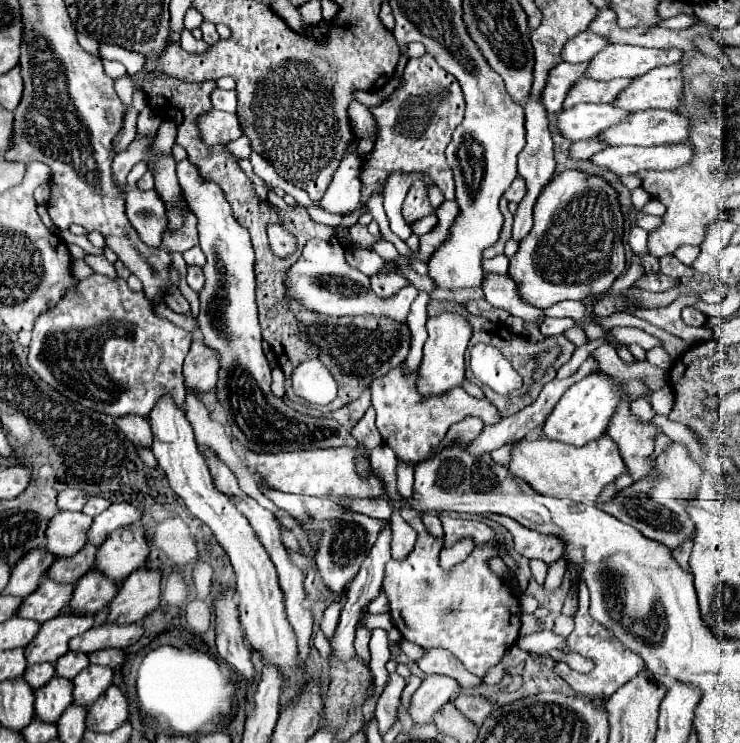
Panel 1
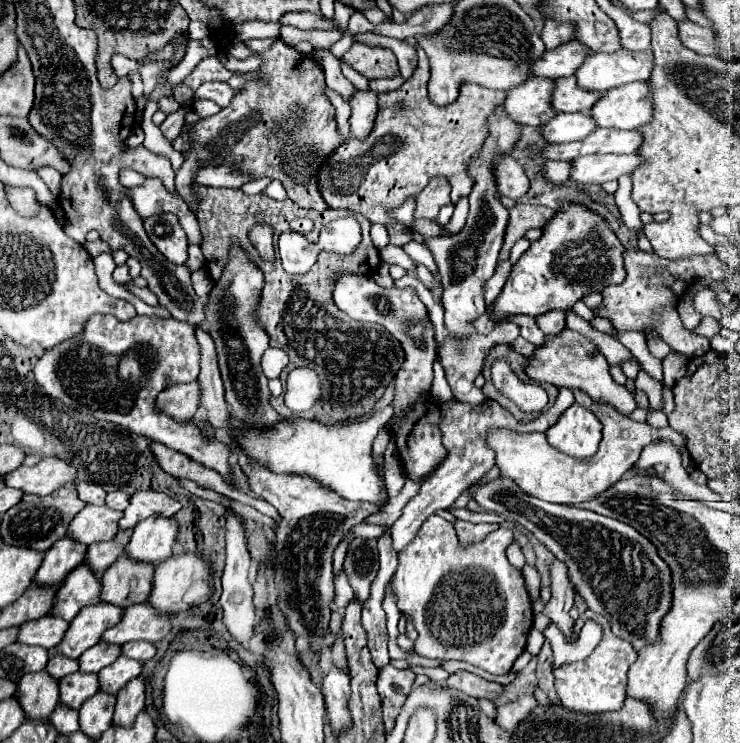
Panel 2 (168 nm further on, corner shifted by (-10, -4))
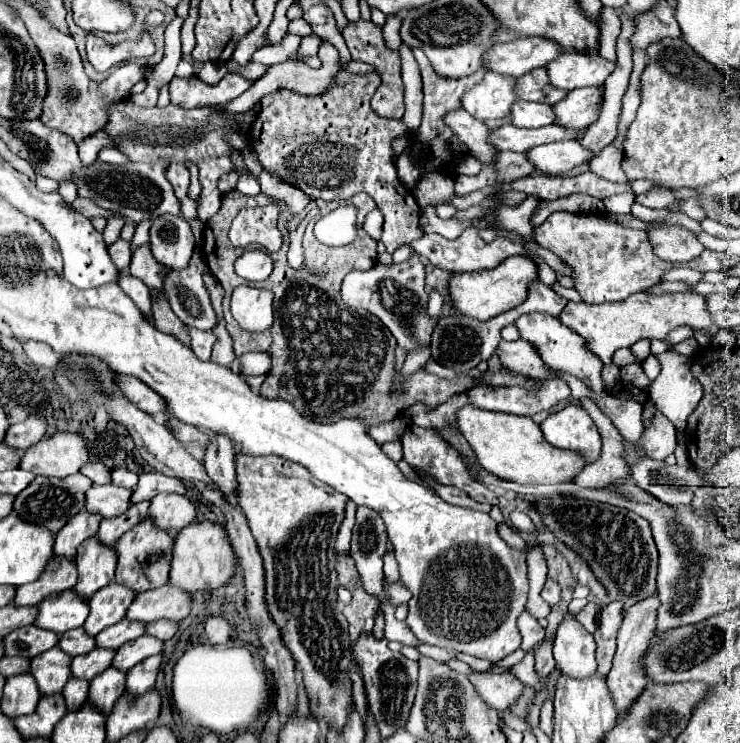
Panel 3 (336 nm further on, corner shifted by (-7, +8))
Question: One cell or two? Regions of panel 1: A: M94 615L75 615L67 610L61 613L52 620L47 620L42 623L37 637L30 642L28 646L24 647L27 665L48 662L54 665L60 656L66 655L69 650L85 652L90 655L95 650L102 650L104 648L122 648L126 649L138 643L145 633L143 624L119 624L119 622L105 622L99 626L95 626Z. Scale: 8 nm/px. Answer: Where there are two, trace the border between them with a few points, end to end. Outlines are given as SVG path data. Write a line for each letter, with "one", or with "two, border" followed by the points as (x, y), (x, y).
A: two, border (94, 625), (74, 636), (68, 642), (69, 649)

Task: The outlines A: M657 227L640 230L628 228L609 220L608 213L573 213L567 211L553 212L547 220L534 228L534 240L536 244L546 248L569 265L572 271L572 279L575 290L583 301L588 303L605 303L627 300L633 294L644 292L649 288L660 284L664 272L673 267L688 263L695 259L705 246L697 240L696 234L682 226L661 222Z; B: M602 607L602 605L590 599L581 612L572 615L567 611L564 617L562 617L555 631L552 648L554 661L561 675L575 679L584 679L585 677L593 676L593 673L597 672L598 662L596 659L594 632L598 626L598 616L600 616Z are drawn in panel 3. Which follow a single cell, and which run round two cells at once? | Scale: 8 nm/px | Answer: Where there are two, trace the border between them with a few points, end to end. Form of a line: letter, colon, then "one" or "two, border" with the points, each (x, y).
A: two, border (647, 230), (647, 237), (654, 252), (662, 259), (678, 264)
B: two, border (574, 615), (573, 618), (593, 635)

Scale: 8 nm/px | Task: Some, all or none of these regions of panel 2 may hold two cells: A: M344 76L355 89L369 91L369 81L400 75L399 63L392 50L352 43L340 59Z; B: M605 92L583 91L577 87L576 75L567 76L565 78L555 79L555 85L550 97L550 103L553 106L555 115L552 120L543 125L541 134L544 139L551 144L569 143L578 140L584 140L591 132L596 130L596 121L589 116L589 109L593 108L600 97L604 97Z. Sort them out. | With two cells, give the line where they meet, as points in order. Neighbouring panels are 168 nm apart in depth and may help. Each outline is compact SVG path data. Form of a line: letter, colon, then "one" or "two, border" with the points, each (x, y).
A: two, border (340, 63), (348, 64), (369, 80)
B: two, border (557, 113), (575, 111), (588, 113)

